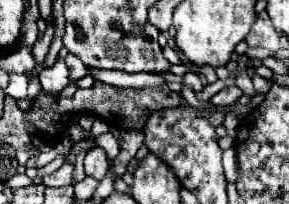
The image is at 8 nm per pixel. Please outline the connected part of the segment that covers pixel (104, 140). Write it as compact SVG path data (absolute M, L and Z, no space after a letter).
M108 131L108 133L104 133L104 135L98 135L96 139L96 145L98 147L102 147L106 153L108 153L108 157L110 159L116 159L118 157L118 153L120 153L120 147L118 147L118 141L114 139L114 135Z

